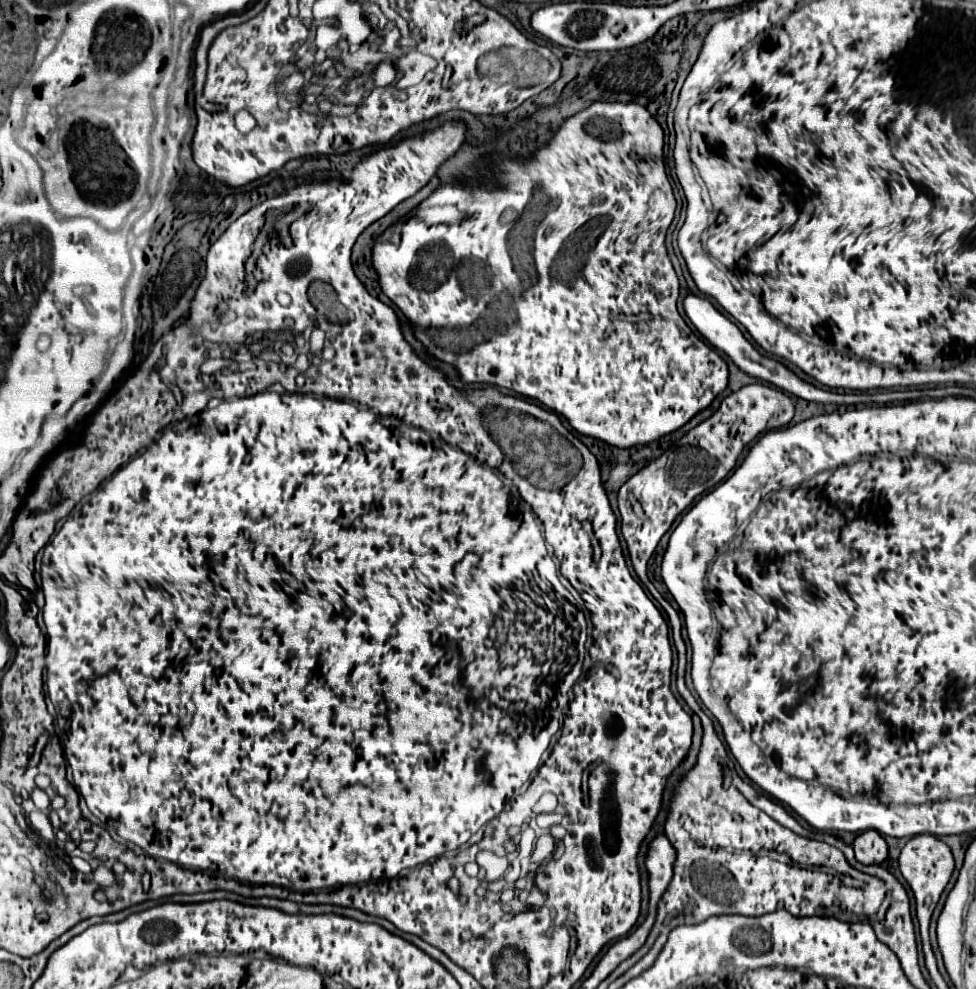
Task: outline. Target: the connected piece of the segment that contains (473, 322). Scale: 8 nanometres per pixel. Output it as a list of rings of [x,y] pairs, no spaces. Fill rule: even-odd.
[[[593,102],[585,110],[565,118],[547,146],[539,146],[529,158],[517,156],[497,160],[493,180],[481,180],[477,186],[467,184],[465,180],[445,182],[427,200],[421,202],[421,206],[445,204],[455,206],[465,214],[465,218],[459,224],[429,226],[417,216],[411,216],[403,222],[401,238],[397,244],[385,238],[377,238],[377,246],[371,250],[371,266],[379,276],[383,294],[405,314],[415,338],[423,344],[425,352],[439,362],[451,364],[463,384],[489,384],[513,390],[527,398],[535,398],[549,410],[565,416],[579,434],[597,438],[617,448],[649,444],[665,434],[679,430],[697,412],[705,410],[719,392],[725,390],[725,360],[703,340],[699,340],[677,312],[679,280],[665,248],[665,234],[675,216],[675,196],[663,164],[663,128],[647,112],[645,106],[623,102]]]

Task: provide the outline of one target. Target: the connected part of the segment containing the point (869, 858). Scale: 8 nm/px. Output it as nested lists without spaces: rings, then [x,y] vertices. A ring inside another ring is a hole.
[[[865,830],[865,834],[859,834],[853,840],[853,850],[861,864],[881,864],[887,858],[887,844],[875,830]]]

